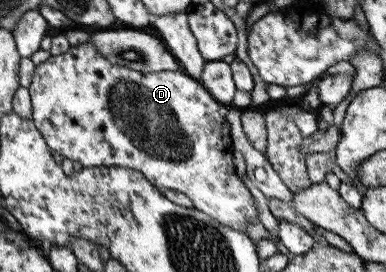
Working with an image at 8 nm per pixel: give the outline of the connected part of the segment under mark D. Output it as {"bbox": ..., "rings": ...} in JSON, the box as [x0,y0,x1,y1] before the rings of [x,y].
{"bbox":[29,39,257,231],"rings":[[[91,39],[81,45],[71,46],[66,53],[50,56],[46,61],[35,66],[35,75],[31,81],[29,95],[31,97],[31,109],[35,127],[41,132],[43,139],[51,151],[59,153],[61,157],[67,157],[71,161],[79,161],[84,168],[89,167],[128,167],[136,169],[144,175],[149,183],[157,188],[167,188],[184,193],[193,202],[194,208],[210,215],[215,221],[229,226],[230,228],[244,231],[249,219],[257,219],[257,207],[251,192],[247,189],[243,180],[237,176],[233,165],[233,151],[230,127],[228,122],[219,113],[219,104],[208,89],[203,87],[200,80],[195,80],[183,71],[160,71],[156,73],[140,73],[133,69],[112,64],[108,59],[97,51]]]}

